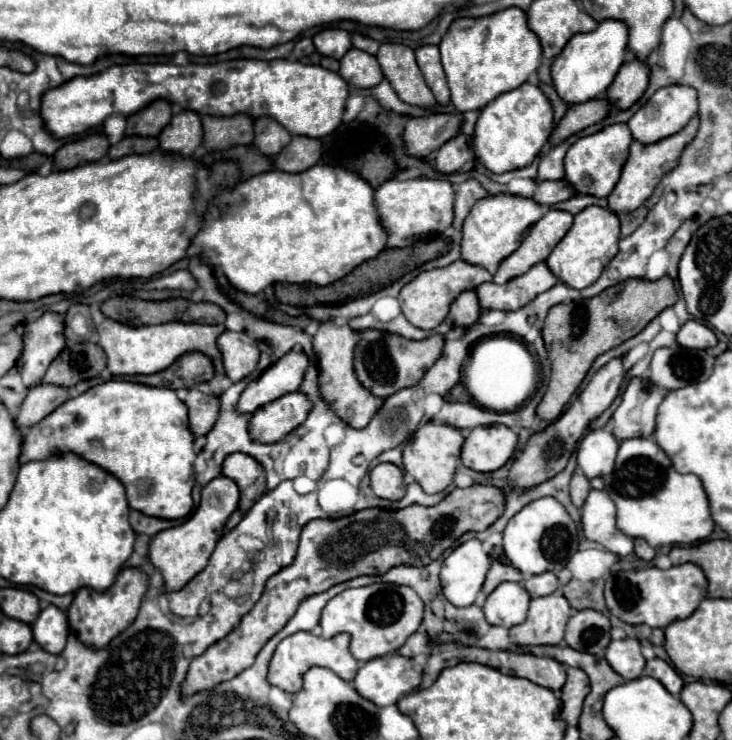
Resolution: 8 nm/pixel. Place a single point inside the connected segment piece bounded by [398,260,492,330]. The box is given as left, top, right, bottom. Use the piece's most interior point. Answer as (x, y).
(425, 301)

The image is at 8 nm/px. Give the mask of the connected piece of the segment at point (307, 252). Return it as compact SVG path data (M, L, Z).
M316 164L298 174L282 170L262 172L240 182L234 192L220 194L214 204L222 208L222 216L212 218L208 214L192 244L202 248L206 264L212 268L222 266L230 284L246 294L258 294L276 282L328 286L344 278L358 264L378 256L388 240L374 204L374 188L362 176L342 166Z

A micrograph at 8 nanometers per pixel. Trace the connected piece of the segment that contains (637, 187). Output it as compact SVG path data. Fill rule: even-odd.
M696 114L688 122L688 126L684 126L684 130L676 132L672 138L664 138L664 142L654 142L652 146L644 146L642 142L634 140L632 146L630 146L630 156L628 156L628 160L624 164L622 176L620 176L616 188L612 190L612 194L608 196L608 208L614 210L616 214L620 214L620 212L632 212L632 210L640 208L652 196L652 192L658 186L658 182L662 180L662 176L676 168L682 150L694 140L694 136L698 132L698 126L700 126L700 118Z

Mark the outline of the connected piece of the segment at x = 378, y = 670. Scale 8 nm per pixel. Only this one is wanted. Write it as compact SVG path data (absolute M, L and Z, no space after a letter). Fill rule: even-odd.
M386 654L368 660L354 678L354 688L378 708L396 704L422 682L422 666L412 658Z

